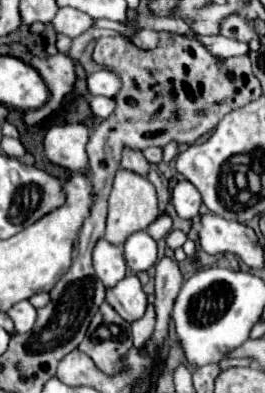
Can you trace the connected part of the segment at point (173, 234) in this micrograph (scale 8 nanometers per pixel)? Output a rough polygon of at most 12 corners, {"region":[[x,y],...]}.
{"region":[[171,230],[167,234],[167,246],[179,248],[187,242],[183,230]]}

